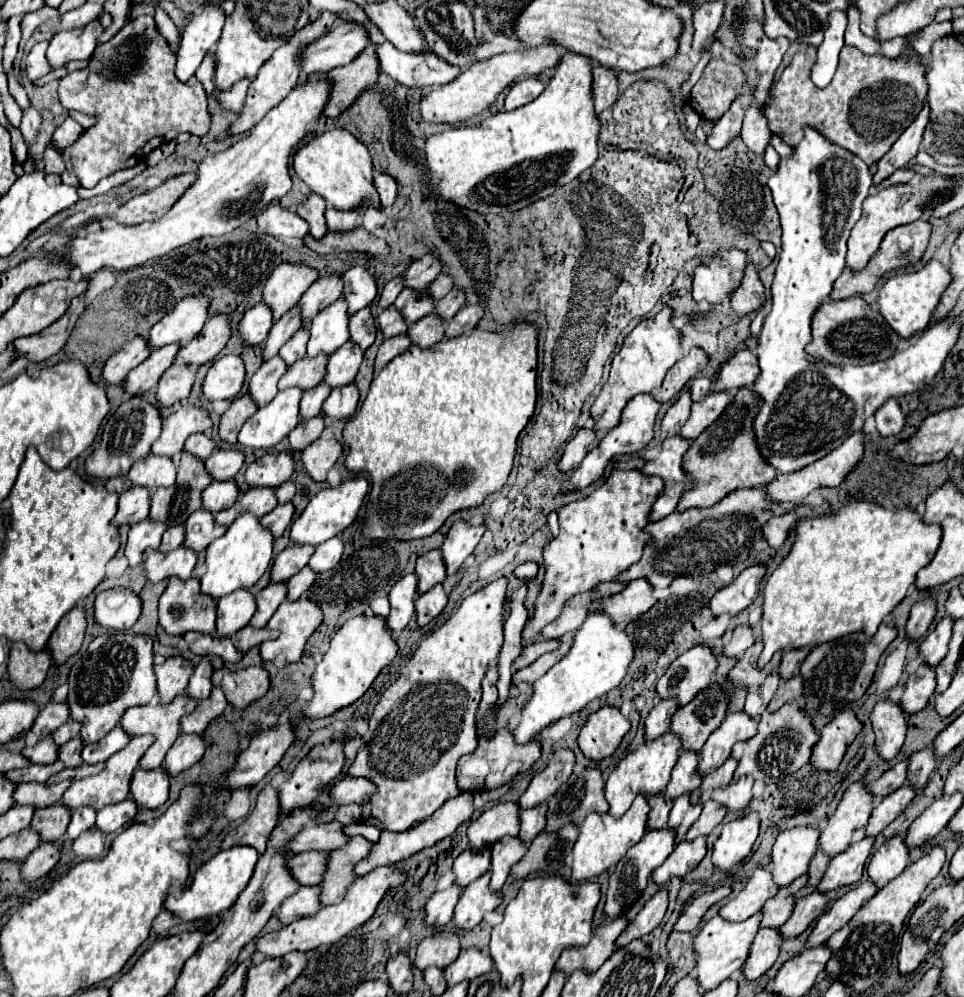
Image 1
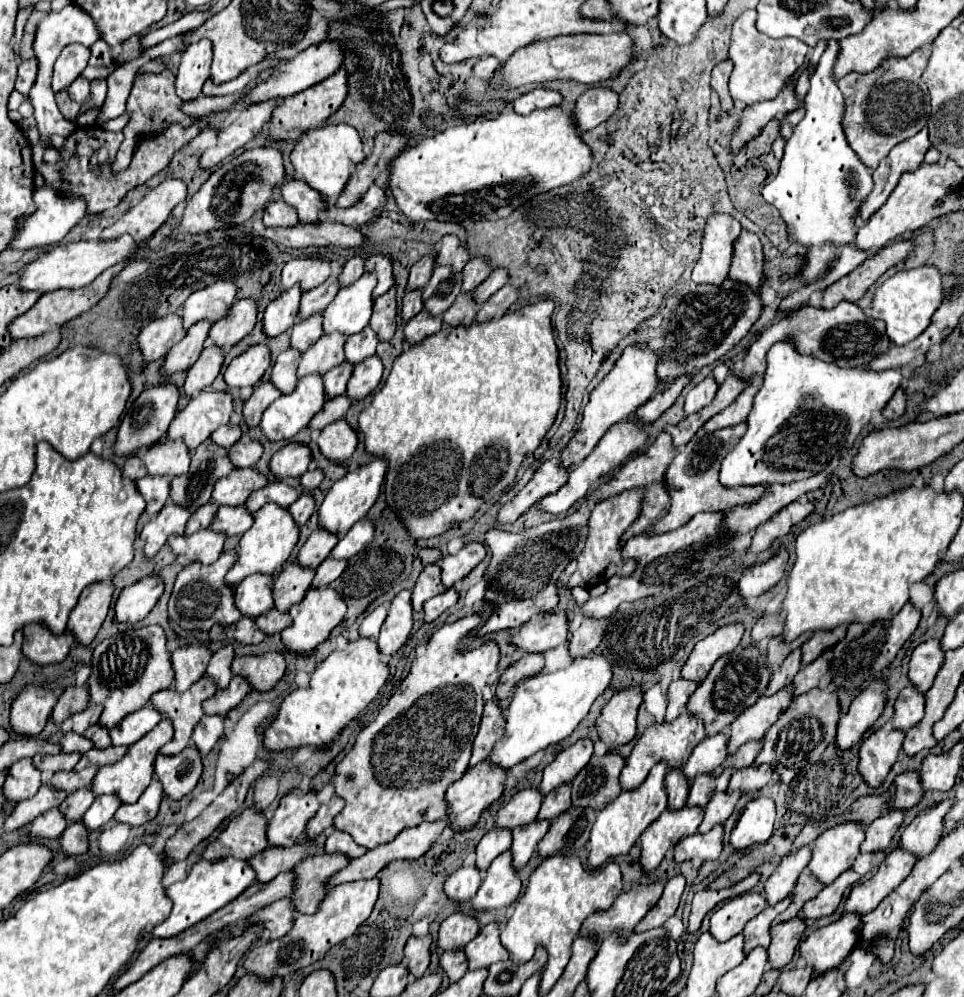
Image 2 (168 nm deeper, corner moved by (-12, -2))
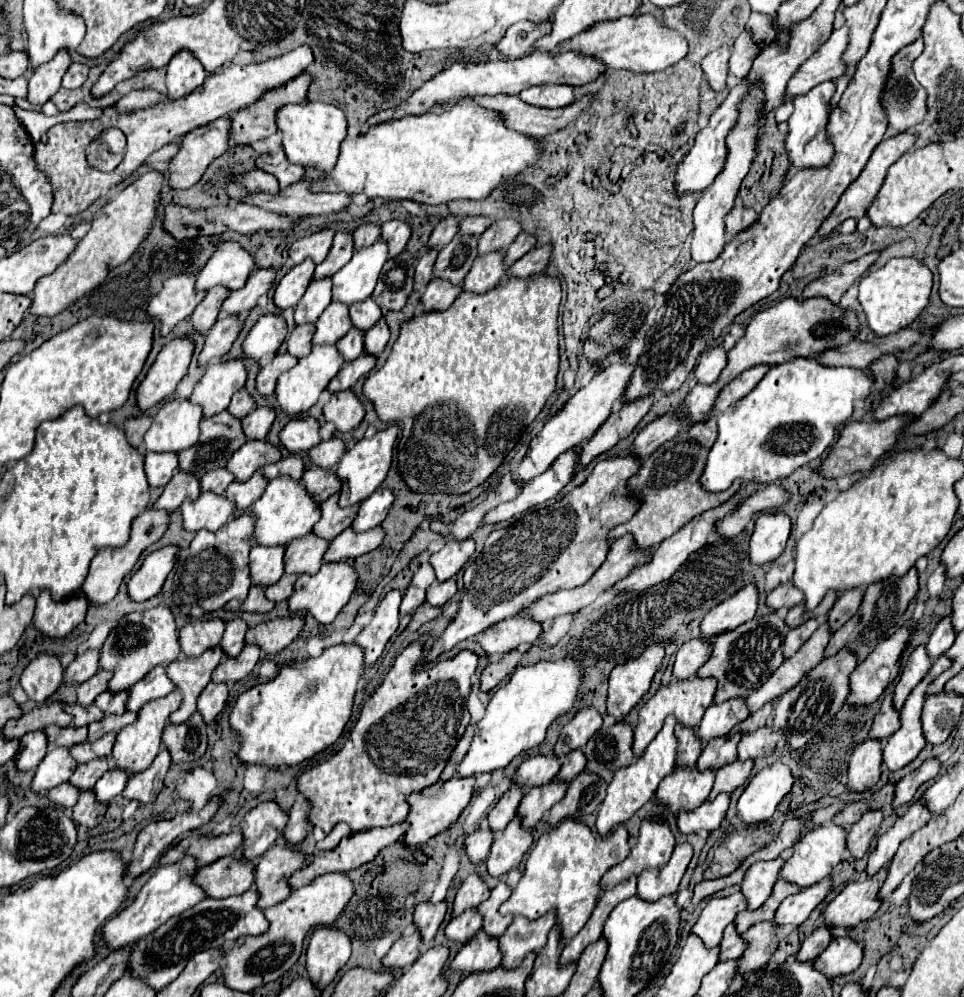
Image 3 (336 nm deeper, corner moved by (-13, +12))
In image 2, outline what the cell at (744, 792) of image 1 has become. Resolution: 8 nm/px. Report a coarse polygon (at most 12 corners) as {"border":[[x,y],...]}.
{"border":[[769,764],[735,770],[729,790],[759,790],[771,780]]}

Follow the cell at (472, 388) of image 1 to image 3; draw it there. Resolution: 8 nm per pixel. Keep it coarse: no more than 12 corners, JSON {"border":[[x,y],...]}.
{"border":[[560,280],[402,324],[364,382],[412,492],[486,482],[556,392]]}

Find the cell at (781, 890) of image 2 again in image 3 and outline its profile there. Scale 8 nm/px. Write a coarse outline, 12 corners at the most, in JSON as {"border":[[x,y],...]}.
{"border":[[784,860],[756,862],[746,872],[742,894],[748,910],[768,900]]}

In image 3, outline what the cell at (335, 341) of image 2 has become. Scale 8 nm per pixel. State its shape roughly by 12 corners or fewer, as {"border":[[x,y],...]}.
{"border":[[330,302],[312,344],[336,344],[352,322],[348,306]]}

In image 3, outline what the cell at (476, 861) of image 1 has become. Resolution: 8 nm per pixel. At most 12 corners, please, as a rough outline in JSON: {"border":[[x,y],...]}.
{"border":[[510,788],[490,810],[488,828],[500,832],[516,816],[524,796]]}

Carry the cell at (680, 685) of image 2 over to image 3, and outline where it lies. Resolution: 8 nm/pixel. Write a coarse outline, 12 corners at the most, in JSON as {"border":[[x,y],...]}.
{"border":[[688,640],[676,654],[674,680],[696,676],[712,642]]}

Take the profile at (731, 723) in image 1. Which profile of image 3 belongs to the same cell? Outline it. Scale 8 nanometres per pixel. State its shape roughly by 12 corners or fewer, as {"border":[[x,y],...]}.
{"border":[[828,624],[746,698],[754,714],[780,698],[824,658]]}

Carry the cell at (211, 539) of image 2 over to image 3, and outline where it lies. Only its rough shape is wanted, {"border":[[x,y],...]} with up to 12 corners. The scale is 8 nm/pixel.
{"border":[[212,492],[182,504],[186,532],[220,530],[234,504]]}

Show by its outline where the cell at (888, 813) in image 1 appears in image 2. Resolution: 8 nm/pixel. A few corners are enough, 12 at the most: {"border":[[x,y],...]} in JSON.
{"border":[[885,812],[865,828],[861,852],[885,850],[905,812]]}

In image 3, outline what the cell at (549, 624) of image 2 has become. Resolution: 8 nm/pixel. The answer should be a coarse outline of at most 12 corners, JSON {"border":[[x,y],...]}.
{"border":[[514,616],[476,640],[490,656],[534,644],[542,624]]}

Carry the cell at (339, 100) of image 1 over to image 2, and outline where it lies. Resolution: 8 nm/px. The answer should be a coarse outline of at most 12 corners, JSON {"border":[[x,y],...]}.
{"border":[[347,78],[327,80],[277,104],[269,138],[297,140],[325,124],[347,96]]}

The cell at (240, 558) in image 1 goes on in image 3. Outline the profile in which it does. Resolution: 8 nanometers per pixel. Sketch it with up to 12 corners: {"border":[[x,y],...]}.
{"border":[[268,482],[254,502],[254,546],[310,534],[318,504],[302,482]]}

